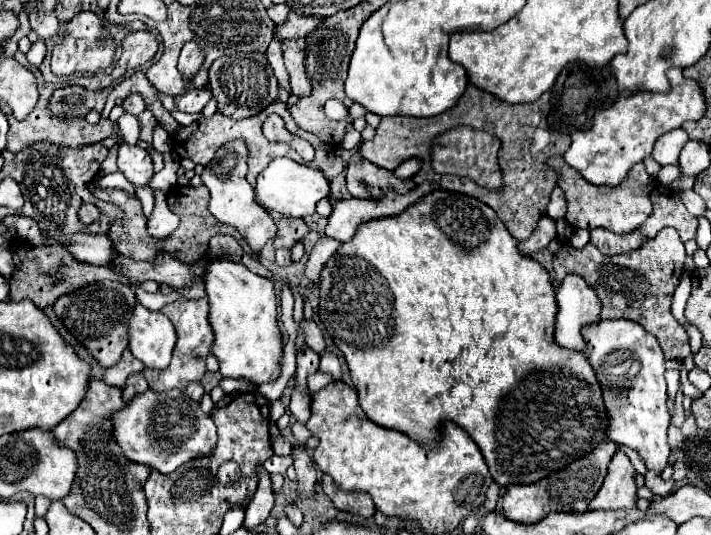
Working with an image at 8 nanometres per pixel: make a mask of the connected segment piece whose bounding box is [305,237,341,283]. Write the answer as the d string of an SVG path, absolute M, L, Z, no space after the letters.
M321 237L321 239L315 243L315 247L313 247L313 251L311 251L311 257L309 257L307 265L305 265L305 277L307 277L311 283L317 283L317 281L319 281L319 273L321 273L325 261L335 253L335 249L337 249L339 245L341 245L339 241L329 239L329 237Z

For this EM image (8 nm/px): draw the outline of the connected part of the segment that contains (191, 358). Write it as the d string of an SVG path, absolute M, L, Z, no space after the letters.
M179 299L175 303L167 303L161 307L161 313L167 315L171 319L171 323L177 329L177 345L173 351L173 359L169 363L167 369L163 371L155 371L155 369L143 369L143 375L149 383L149 389L153 391L167 391L167 389L185 389L187 383L191 381L201 381L201 377L205 375L205 357L211 351L213 345L213 331L211 325L207 321L207 299L199 299L199 301L189 301L189 299Z

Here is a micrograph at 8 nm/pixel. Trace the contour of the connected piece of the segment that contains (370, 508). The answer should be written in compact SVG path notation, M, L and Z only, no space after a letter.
M323 475L321 479L321 485L323 485L323 491L331 497L333 505L341 511L349 511L349 513L357 513L365 519L371 519L373 513L375 513L375 505L371 501L371 497L367 493L347 493L347 491L341 491L333 479L329 475Z

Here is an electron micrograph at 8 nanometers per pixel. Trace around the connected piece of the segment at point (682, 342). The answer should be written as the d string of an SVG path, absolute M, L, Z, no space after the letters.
M665 227L657 233L655 239L645 241L637 251L613 257L605 257L593 243L587 243L583 249L575 249L571 243L563 243L559 253L553 255L553 271L555 285L559 285L565 275L583 277L603 303L603 319L631 319L643 325L657 337L665 359L683 361L691 355L689 337L671 313L671 299L683 273L683 261L685 247L677 231L673 227Z

